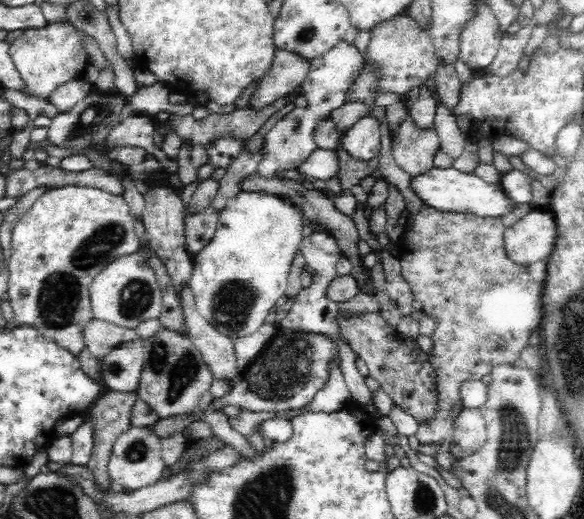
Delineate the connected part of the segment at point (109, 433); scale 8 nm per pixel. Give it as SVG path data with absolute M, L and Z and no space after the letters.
M105 390L96 403L89 409L87 415L91 416L93 420L93 449L90 460L86 463L89 472L93 474L95 484L99 484L99 488L108 492L110 488L110 475L108 474L108 461L117 441L117 437L121 433L125 433L130 425L130 416L134 407L135 401L138 399L137 390L133 393L115 393L115 391Z

